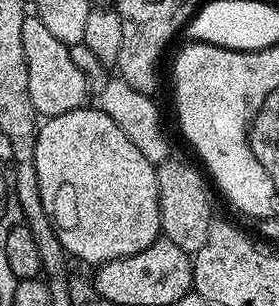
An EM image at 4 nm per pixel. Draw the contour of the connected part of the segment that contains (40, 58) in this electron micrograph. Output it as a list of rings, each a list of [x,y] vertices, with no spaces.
[[[35,16],[25,17],[22,24],[22,52],[26,56],[26,76],[30,88],[30,104],[34,104],[37,115],[47,120],[74,112],[89,101],[86,76],[70,60],[69,46],[46,29],[46,24]]]

